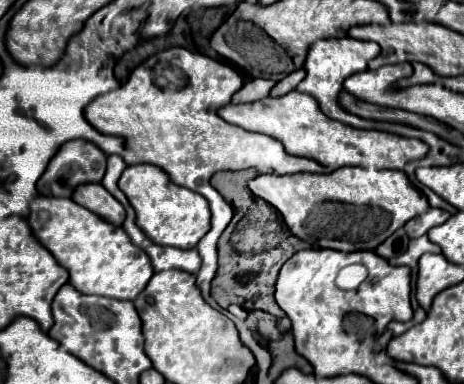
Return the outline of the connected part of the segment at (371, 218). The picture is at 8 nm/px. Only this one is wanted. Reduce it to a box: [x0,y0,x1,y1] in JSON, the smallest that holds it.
[247,167,429,251]

